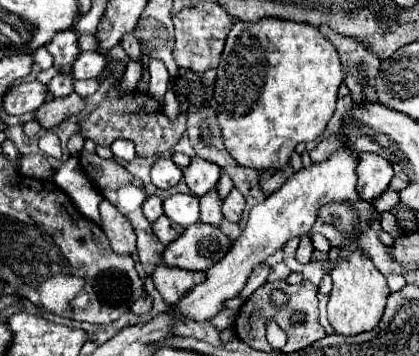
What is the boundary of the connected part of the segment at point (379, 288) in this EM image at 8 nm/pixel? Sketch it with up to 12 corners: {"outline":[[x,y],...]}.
{"outline":[[353,252],[331,272],[327,318],[335,334],[373,330],[389,286]]}

